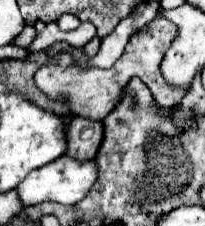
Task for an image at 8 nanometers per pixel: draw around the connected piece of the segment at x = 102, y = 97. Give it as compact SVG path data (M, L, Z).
M157 16L153 22L149 22L147 26L143 26L141 30L137 30L129 38L129 44L127 44L123 56L109 70L79 68L67 52L61 52L53 64L43 64L35 72L35 84L43 92L47 92L47 96L57 98L57 100L67 100L69 110L73 114L83 116L83 118L91 118L91 120L103 120L119 104L119 100L123 96L123 90L127 88L129 80L135 78L135 76L141 78L149 86L153 98L159 104L163 104L167 108L177 106L177 102L181 102L181 98L183 98L183 90L177 90L175 86L167 84L165 78L161 76L161 70L159 70L161 60L163 60L165 52L169 50L175 34L177 34L175 24Z

